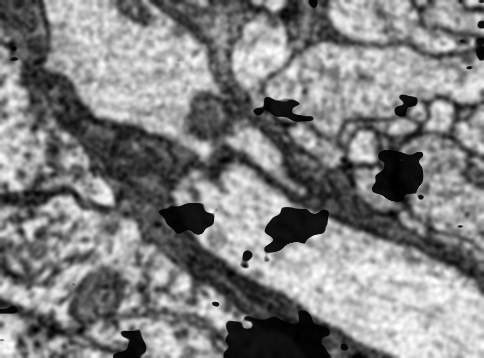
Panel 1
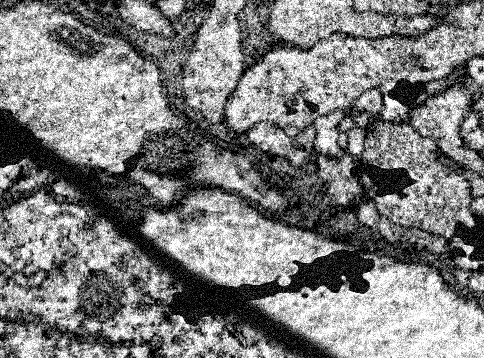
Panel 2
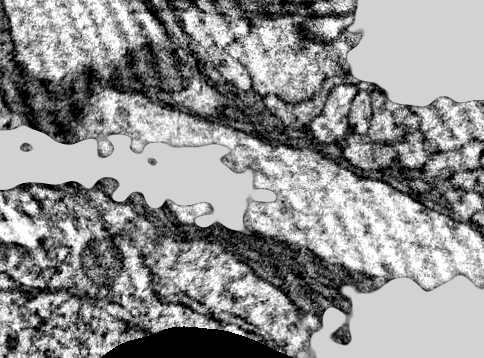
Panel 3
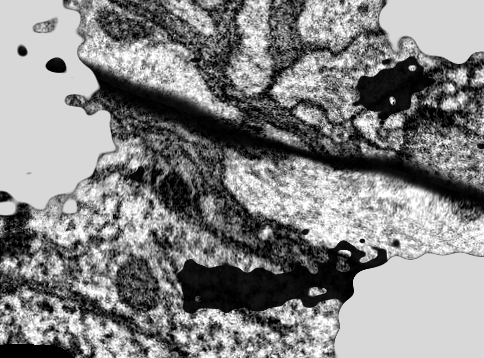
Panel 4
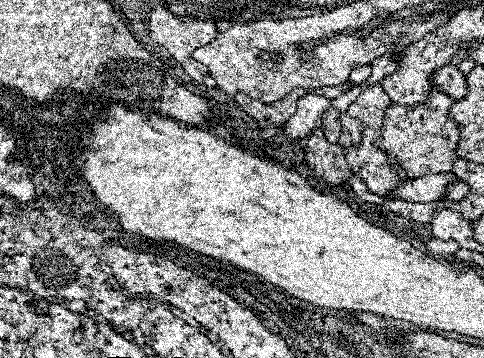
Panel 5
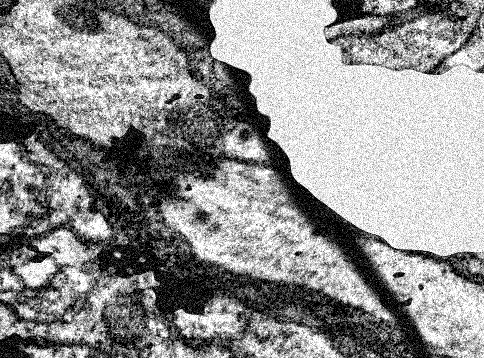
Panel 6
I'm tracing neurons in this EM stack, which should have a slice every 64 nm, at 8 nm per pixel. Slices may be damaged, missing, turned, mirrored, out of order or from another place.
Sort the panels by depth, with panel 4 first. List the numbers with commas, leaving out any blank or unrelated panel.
4, 2, 1, 6, 5, 3

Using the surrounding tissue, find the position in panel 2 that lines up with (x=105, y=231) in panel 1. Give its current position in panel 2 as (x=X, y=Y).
(x=82, y=227)

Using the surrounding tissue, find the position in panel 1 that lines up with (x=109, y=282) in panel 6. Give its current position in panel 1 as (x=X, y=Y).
(x=97, y=249)

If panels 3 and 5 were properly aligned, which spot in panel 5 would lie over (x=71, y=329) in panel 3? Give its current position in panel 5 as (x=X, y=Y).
(x=27, y=318)

